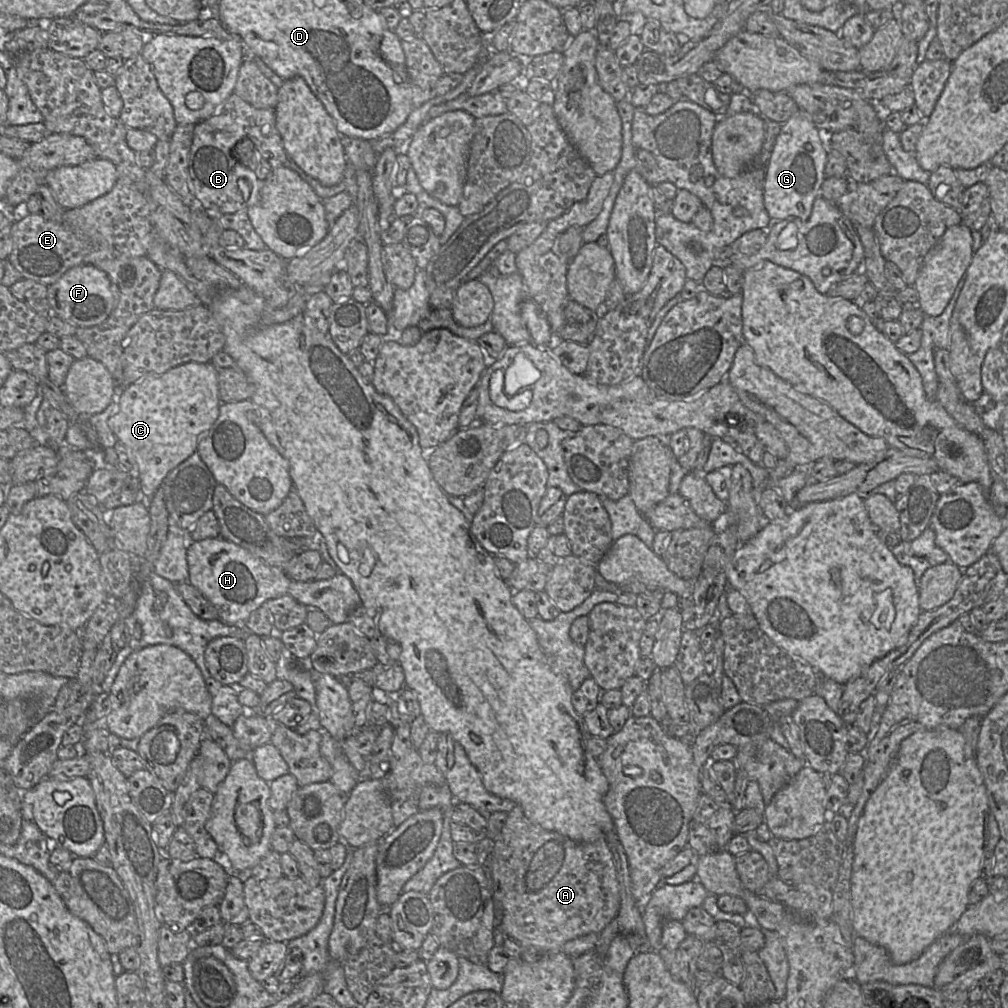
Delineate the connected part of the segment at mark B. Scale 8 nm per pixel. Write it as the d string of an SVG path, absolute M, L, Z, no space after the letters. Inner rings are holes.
M233 93L215 114L195 125L188 160L193 200L197 200L203 209L215 215L245 210L250 195L245 191L243 181L246 179L253 184L251 192L257 195L269 170L284 165L288 167L288 160L276 128L274 110L255 108ZM244 138L249 138L261 154L260 163L255 171L240 163L233 155L235 145Z

